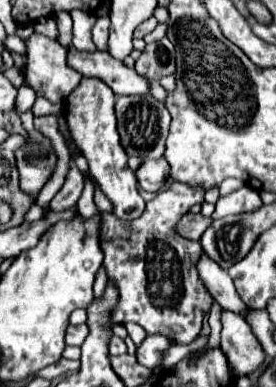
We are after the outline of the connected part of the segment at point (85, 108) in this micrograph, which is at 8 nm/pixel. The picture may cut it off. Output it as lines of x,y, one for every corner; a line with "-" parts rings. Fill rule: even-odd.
83,77
83,81
65,99
63,111
65,111
65,119
69,123
73,141
89,163
91,175
101,185
107,199
113,203
113,215
117,219
131,221
131,219
141,217
141,213
145,211
145,199
137,191
135,173
129,171
127,153
123,153
123,147
119,145
113,105
115,105
115,93
101,79

